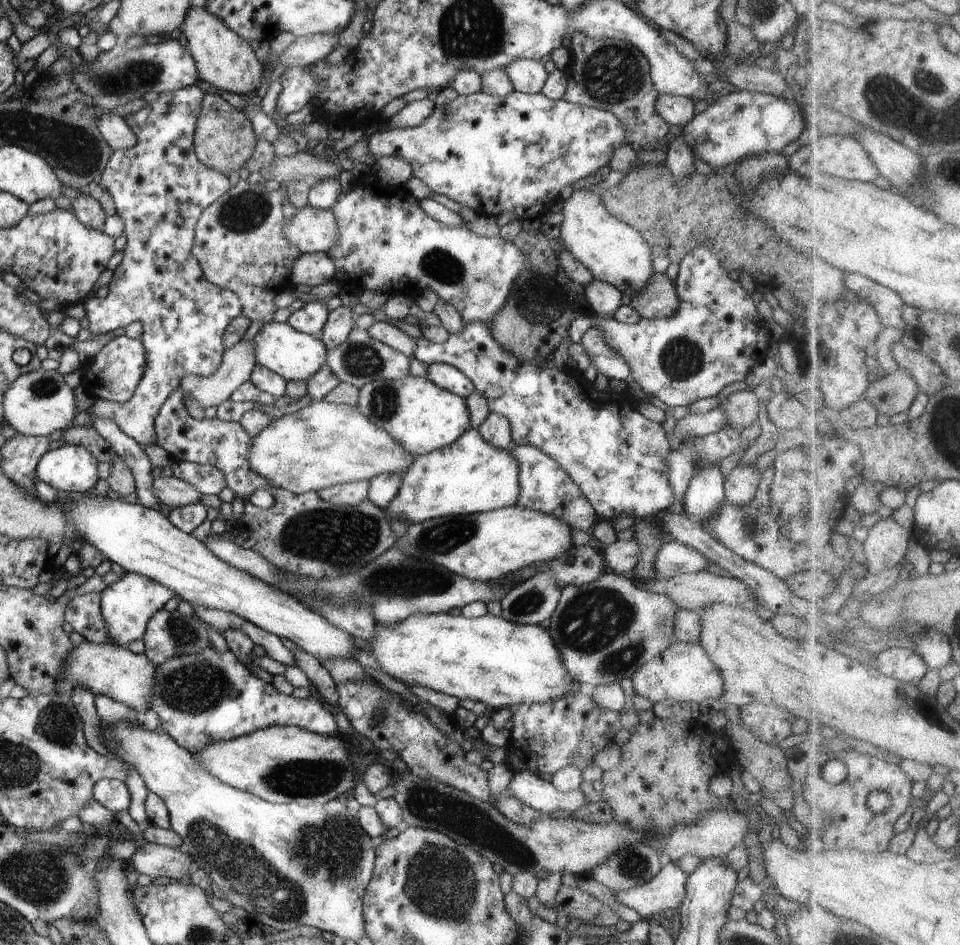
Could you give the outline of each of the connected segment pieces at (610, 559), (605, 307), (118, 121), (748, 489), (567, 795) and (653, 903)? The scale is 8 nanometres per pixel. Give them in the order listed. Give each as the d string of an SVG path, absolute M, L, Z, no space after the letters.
M636 539L614 541L601 547L607 570L620 575L630 575L638 561L642 558L642 547Z
M592 279L584 286L587 303L594 313L613 314L622 306L623 294L611 284L600 279Z
M105 112L98 119L99 132L104 141L113 149L129 150L136 145L137 139L130 126L122 117L111 112Z
M755 464L737 465L724 481L726 500L735 505L748 504L756 496L761 472Z
M531 772L513 773L506 792L523 805L544 815L549 815L555 810L570 810L572 813L588 804L579 788L562 792L551 782L544 781Z
M665 862L660 872L652 880L629 891L616 893L622 904L637 910L644 919L657 917L662 913L669 914L679 908L686 894L688 873L684 872L675 862Z

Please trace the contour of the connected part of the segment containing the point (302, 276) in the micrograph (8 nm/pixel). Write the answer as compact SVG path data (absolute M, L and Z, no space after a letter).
M302 253L293 264L290 282L295 286L316 286L336 281L336 265L326 253Z

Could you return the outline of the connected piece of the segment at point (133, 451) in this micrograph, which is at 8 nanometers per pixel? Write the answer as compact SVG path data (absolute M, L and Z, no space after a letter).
M88 413L93 420L93 428L110 444L114 453L132 472L137 504L143 508L160 511L160 500L154 494L151 461L143 448L126 436L112 420L94 417Z

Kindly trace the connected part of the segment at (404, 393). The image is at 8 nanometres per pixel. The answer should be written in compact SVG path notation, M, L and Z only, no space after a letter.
M406 376L402 380L374 380L359 390L356 407L416 458L453 444L471 430L464 398L435 386L426 378Z

